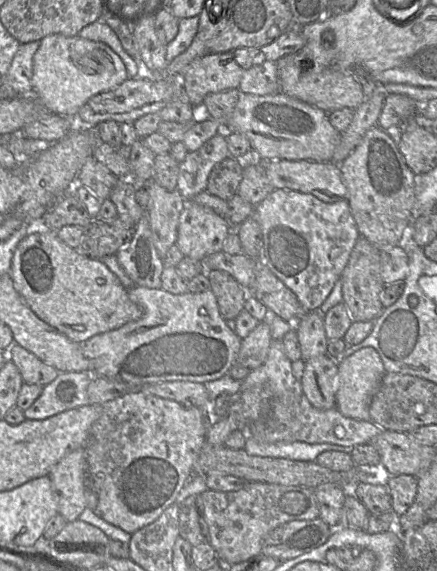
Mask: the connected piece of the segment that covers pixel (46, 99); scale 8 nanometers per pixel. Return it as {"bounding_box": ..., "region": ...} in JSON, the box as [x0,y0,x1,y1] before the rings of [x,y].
{"bounding_box":[33,34,129,117],"region":[[[52,34],[40,40],[33,57],[33,93],[51,113],[75,117],[79,109],[93,96],[111,91],[129,79],[121,58],[106,44]]]}

